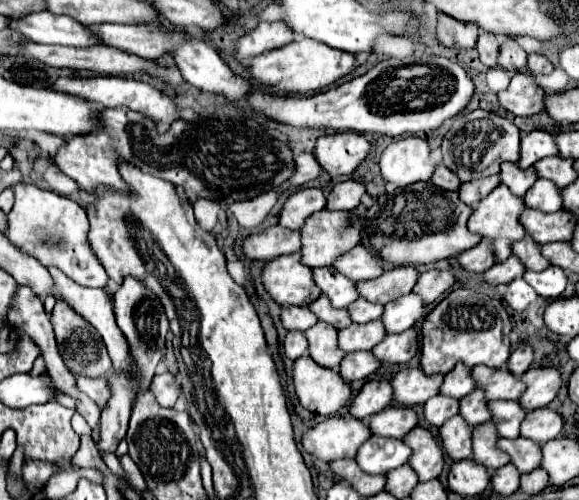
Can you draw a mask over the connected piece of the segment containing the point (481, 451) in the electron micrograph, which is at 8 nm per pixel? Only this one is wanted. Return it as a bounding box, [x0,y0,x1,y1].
[471,421,509,473]

